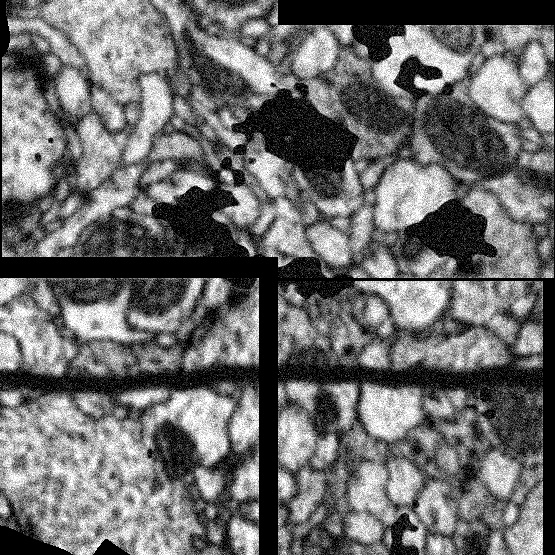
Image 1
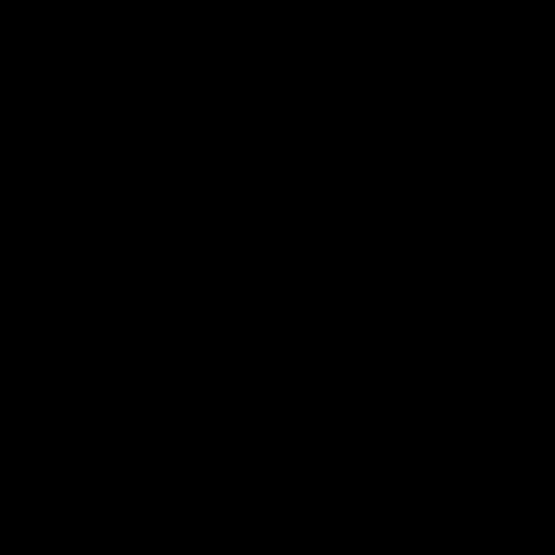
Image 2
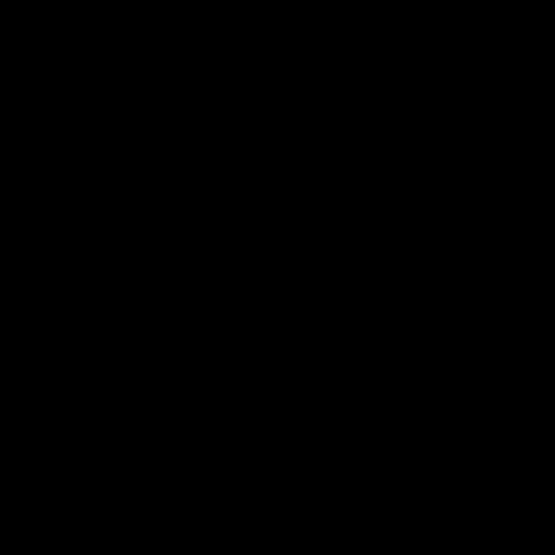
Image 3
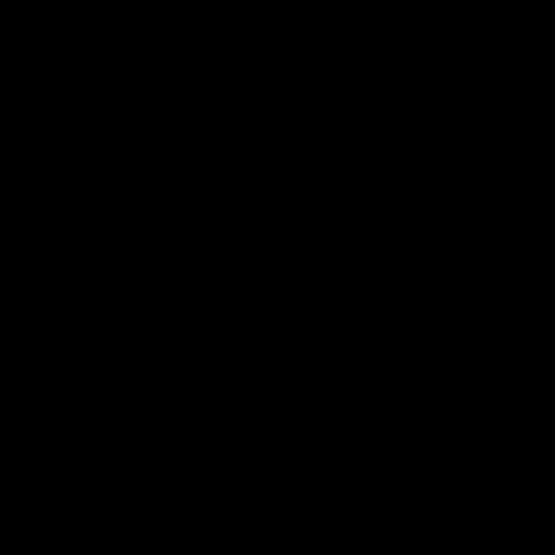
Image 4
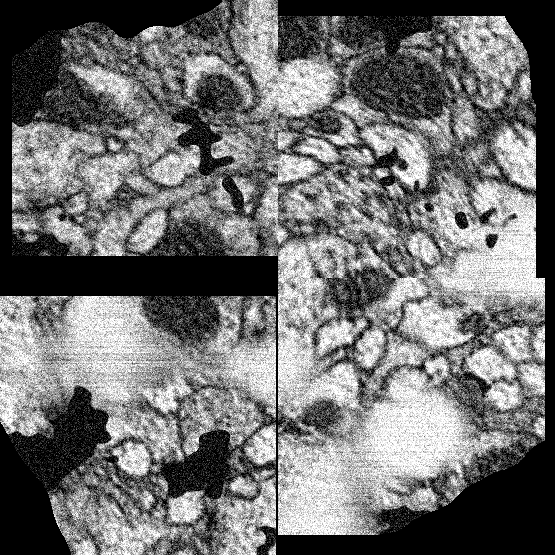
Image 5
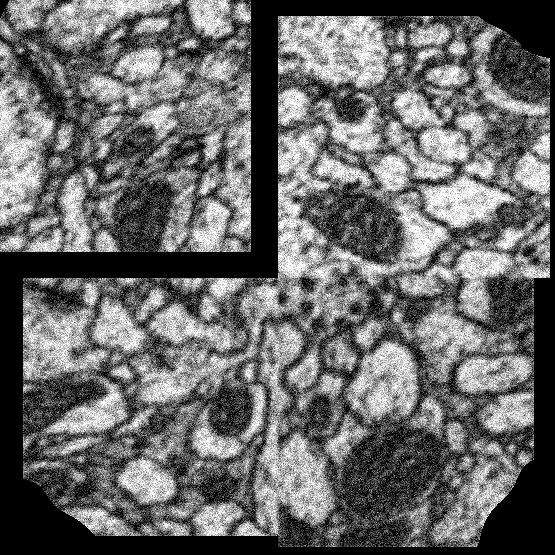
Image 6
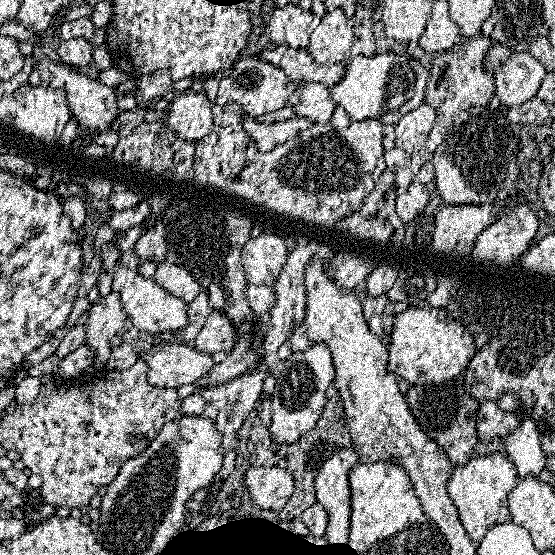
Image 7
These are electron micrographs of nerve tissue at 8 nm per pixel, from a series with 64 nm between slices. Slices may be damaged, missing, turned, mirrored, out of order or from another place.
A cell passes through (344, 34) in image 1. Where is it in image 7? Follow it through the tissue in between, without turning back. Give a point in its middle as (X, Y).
(315, 518)

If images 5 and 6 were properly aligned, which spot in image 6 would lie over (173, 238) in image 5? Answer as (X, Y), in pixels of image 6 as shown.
(126, 241)

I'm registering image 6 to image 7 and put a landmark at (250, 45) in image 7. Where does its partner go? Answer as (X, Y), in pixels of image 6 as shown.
(373, 92)

